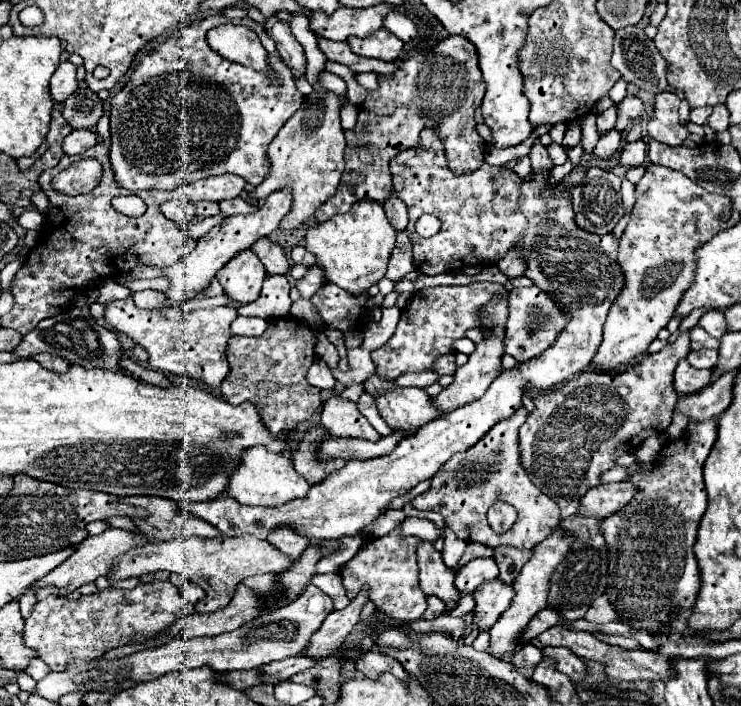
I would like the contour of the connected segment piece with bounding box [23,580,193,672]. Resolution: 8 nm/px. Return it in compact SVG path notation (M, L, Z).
M155 580L139 584L133 590L111 588L77 600L47 596L37 602L35 610L25 620L23 638L53 672L63 672L71 660L91 662L99 660L111 648L151 640L187 614L193 614L193 604L189 604L171 582Z

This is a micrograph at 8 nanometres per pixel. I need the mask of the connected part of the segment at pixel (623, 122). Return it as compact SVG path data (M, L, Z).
M625 96L619 104L617 104L617 130L619 132L623 132L623 130L627 130L627 126L635 120L635 118L639 118L641 116L641 112L643 112L643 102L637 98L637 96Z

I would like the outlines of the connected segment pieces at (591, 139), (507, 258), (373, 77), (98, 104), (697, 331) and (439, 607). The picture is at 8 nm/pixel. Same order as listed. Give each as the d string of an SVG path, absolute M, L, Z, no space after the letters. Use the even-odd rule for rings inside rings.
M587 114L583 120L579 120L581 124L581 144L583 144L583 150L587 154L593 152L599 136L597 136L597 126L595 126L595 114Z
M511 248L499 262L497 262L499 270L507 276L507 278L515 278L515 276L523 276L525 274L525 268L527 268L527 262L523 260L521 252Z
M369 72L369 74L355 74L355 80L365 88L365 90L377 90L379 84L377 84L377 74Z
M89 88L77 90L63 102L61 114L71 128L91 128L103 114L103 102Z
M695 326L691 330L691 350L701 350L701 348L719 348L719 340L709 336L701 326Z
M427 598L427 604L429 604L429 606L427 606L425 614L423 614L425 620L433 620L433 618L445 614L445 604L441 604L441 600L437 600L437 598Z

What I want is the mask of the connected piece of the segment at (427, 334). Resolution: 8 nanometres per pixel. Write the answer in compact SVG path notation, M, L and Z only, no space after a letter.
M477 282L471 286L435 286L435 288L423 288L413 294L413 300L401 310L401 320L391 336L391 340L383 346L371 352L371 358L377 366L377 376L385 380L395 380L405 372L425 372L433 368L433 362L441 354L449 354L451 344L457 338L465 336L465 330L469 328L481 328L477 310L489 302L495 294L505 296L507 290L499 284L489 282Z

